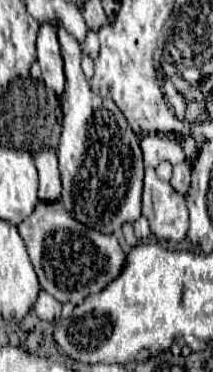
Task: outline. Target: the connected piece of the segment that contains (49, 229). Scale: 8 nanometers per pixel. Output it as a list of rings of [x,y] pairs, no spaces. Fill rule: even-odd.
[[[40,201],[32,215],[18,225],[18,233],[26,243],[40,287],[62,303],[70,301],[80,305],[88,295],[100,293],[124,269],[126,253],[120,247],[118,237],[96,233],[94,229],[80,225],[74,217],[68,217],[68,211],[60,201]]]

